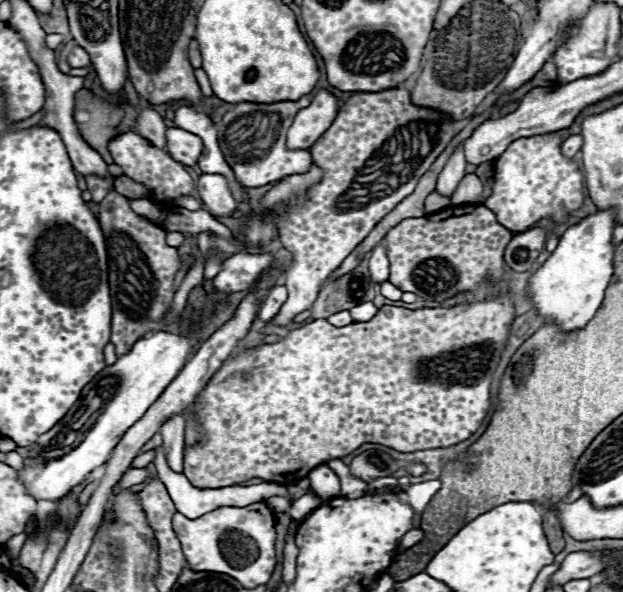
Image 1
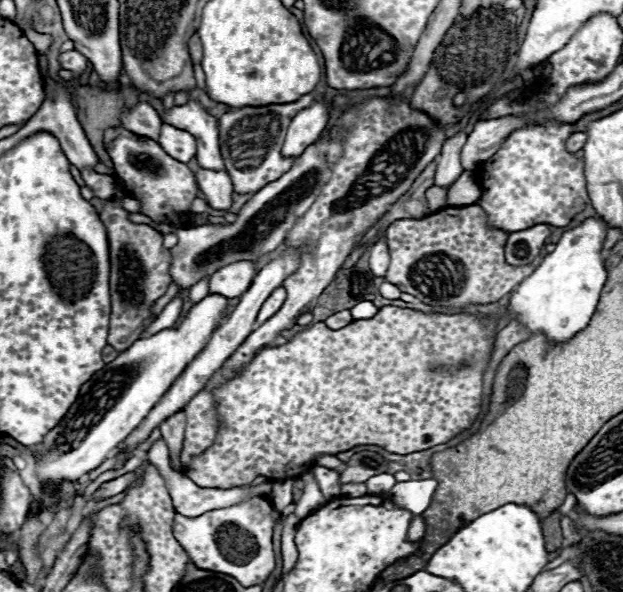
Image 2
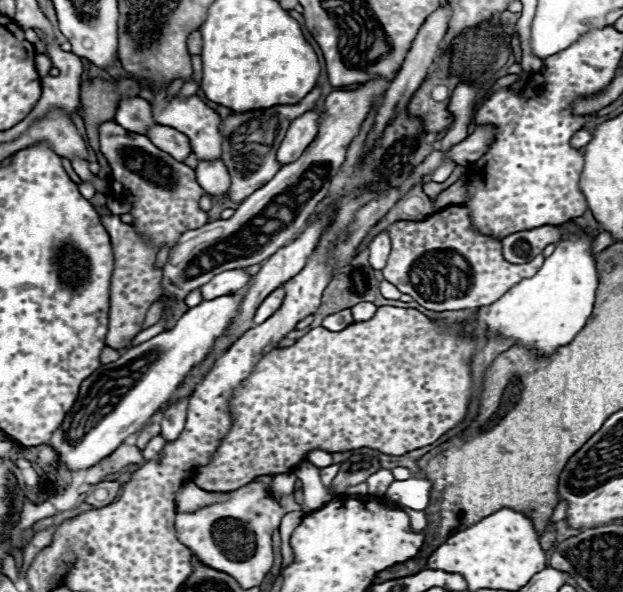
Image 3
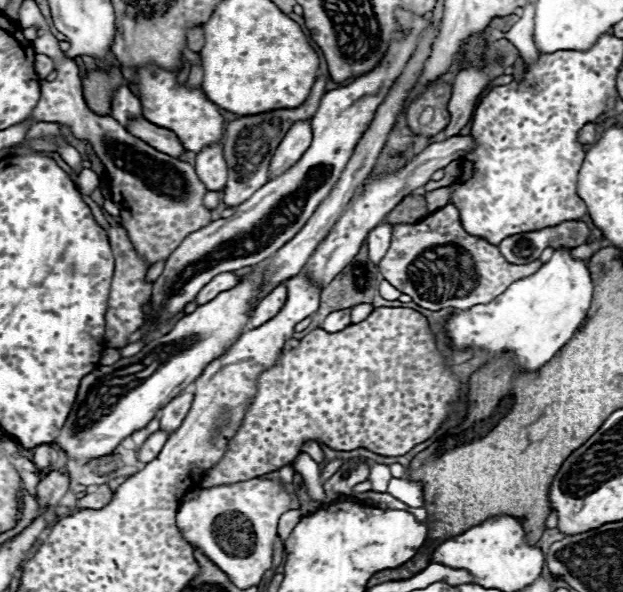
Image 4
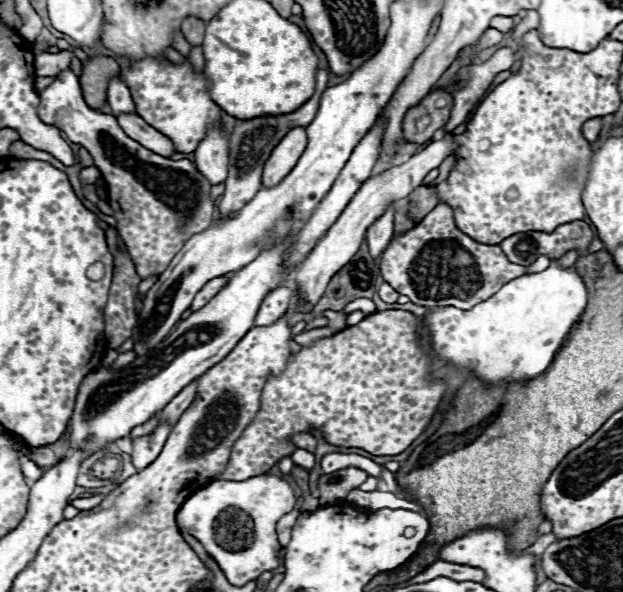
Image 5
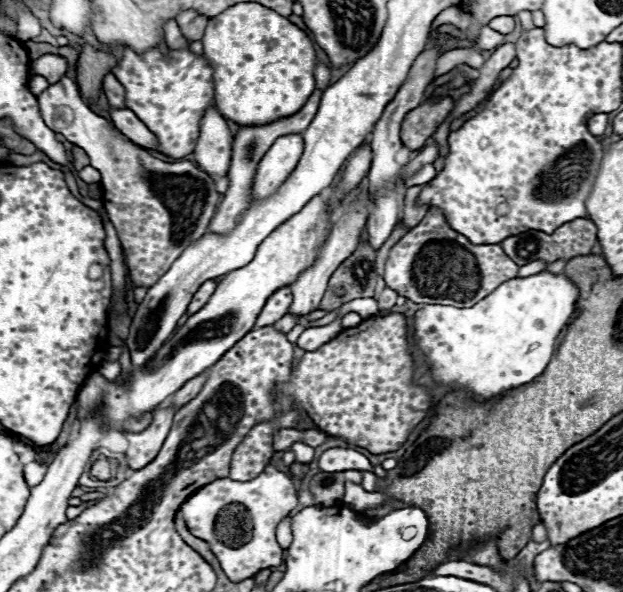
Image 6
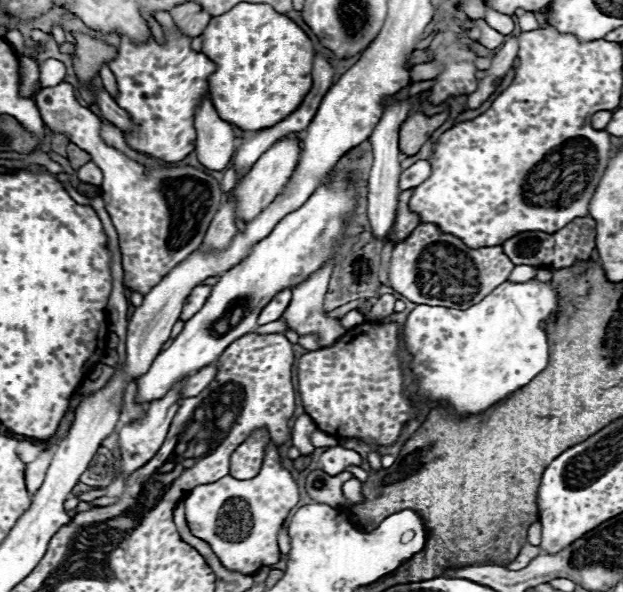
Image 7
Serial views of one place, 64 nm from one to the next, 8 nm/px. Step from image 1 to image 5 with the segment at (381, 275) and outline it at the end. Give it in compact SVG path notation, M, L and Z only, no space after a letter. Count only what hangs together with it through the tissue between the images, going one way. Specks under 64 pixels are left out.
M388 206L388 210L384 210L380 218L376 218L376 222L368 228L368 234L366 234L370 254L374 258L378 258L382 250L388 246L392 232L394 232L394 206Z

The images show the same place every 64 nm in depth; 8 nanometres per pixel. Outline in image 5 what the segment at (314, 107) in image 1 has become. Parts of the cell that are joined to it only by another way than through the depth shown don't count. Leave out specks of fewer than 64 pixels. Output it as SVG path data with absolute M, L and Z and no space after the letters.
M292 128L272 150L270 158L264 164L262 170L262 188L264 186L276 186L276 182L280 182L280 178L284 178L284 174L288 174L288 170L292 170L292 166L296 166L300 154L306 148L306 130L304 128Z

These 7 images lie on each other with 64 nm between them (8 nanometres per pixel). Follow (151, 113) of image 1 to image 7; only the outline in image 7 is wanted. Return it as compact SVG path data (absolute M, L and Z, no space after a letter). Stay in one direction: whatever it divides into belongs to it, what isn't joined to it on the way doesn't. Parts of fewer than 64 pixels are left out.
M104 64L102 68L100 68L100 80L102 80L102 86L112 94L112 96L116 96L116 80L114 80L114 74L110 72L110 68L108 68L108 64Z

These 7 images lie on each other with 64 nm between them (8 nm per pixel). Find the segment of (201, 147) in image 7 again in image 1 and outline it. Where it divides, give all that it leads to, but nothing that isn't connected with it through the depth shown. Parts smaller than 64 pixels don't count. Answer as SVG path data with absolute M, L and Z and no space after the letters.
M200 174L196 188L202 204L212 216L230 218L234 214L236 200L232 196L228 180L222 174Z

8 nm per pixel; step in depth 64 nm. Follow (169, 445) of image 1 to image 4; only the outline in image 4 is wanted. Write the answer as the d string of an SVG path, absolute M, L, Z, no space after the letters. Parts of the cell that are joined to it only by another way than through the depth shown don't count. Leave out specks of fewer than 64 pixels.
M186 388L168 406L162 408L162 412L160 412L162 430L172 434L180 426L180 422L184 420L186 412L190 410L190 404L192 404L192 388Z

